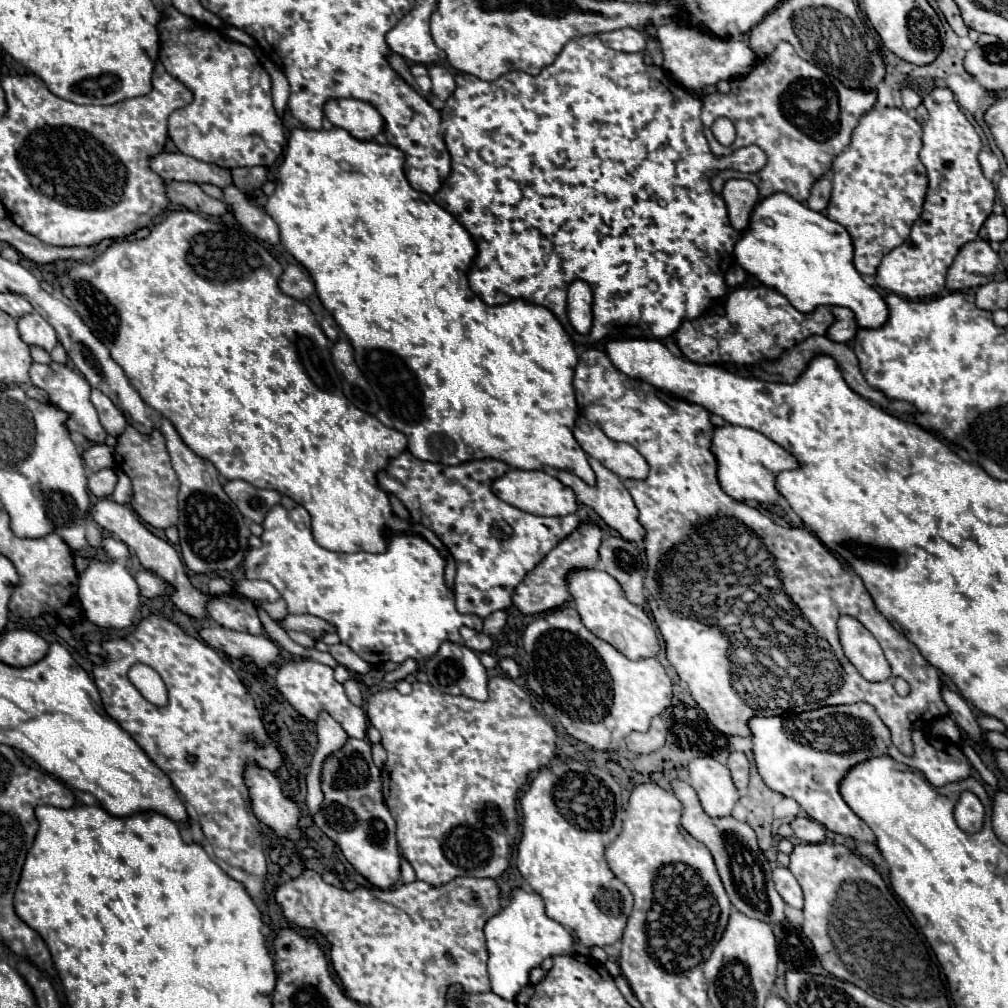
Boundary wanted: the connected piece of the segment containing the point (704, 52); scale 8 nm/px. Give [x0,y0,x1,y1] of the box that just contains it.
[658,24,756,94]

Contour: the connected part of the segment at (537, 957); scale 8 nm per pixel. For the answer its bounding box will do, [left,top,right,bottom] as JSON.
[484,888,576,1000]

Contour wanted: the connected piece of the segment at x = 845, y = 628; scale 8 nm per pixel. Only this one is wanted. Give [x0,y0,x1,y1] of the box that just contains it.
[838,616,891,680]

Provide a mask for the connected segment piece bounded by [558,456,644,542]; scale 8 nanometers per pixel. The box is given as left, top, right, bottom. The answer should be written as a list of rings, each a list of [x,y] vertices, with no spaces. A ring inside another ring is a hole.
[[[592,456],[588,458],[588,462],[590,462],[590,466],[592,466],[592,470],[594,470],[594,474],[596,474],[596,484],[594,484],[594,486],[588,486],[582,478],[578,478],[576,474],[566,472],[566,470],[558,470],[558,480],[560,480],[562,484],[566,484],[568,488],[572,488],[572,490],[576,492],[578,500],[580,500],[584,506],[592,508],[596,514],[600,514],[600,518],[602,518],[610,528],[614,528],[616,532],[620,532],[622,538],[626,538],[626,540],[630,540],[630,542],[642,542],[642,538],[644,538],[644,528],[642,528],[640,522],[638,522],[638,508],[634,506],[632,496],[630,496],[628,490],[624,488],[622,480],[620,480],[614,472],[610,472],[608,468],[604,468],[604,466],[602,466],[598,460],[594,460]]]

